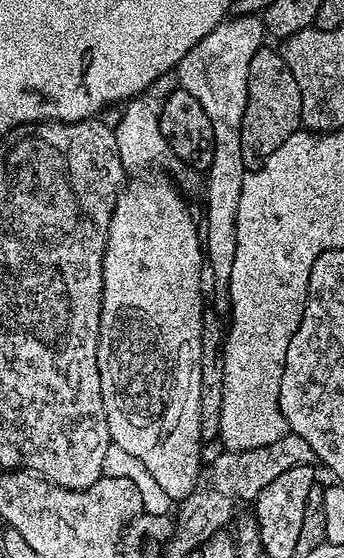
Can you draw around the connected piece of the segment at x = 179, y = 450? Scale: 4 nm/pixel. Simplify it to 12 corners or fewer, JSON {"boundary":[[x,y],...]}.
{"boundary":[[168,179],[108,226],[112,443],[183,501],[202,470],[201,232]]}

